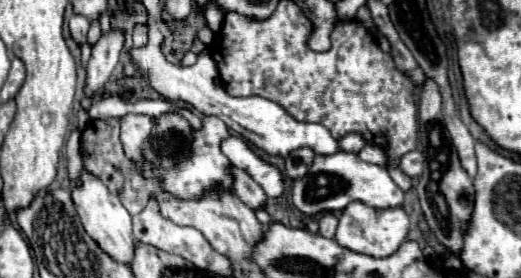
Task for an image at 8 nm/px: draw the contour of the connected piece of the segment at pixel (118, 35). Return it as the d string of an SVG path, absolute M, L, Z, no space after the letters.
M110 28L100 40L92 46L92 56L86 66L86 96L94 96L94 92L104 86L118 64L120 52L124 48L124 30Z

